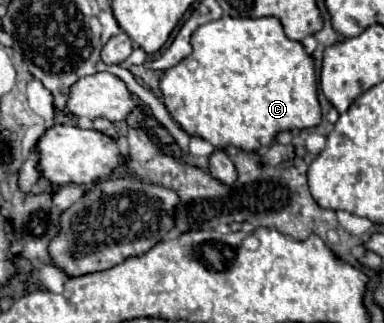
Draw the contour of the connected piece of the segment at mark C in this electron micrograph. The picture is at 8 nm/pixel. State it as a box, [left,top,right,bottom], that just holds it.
[160,16,322,152]

